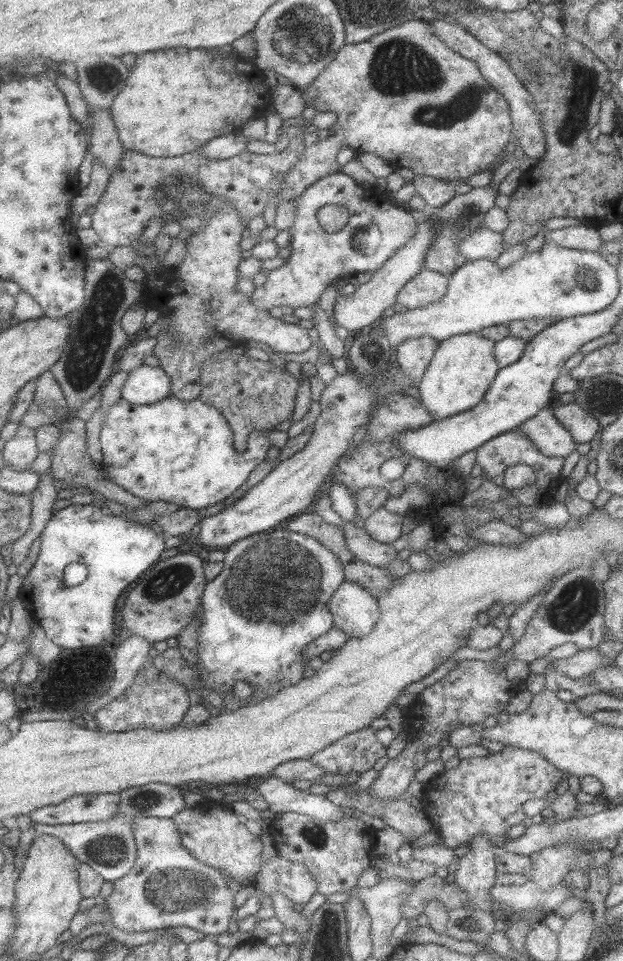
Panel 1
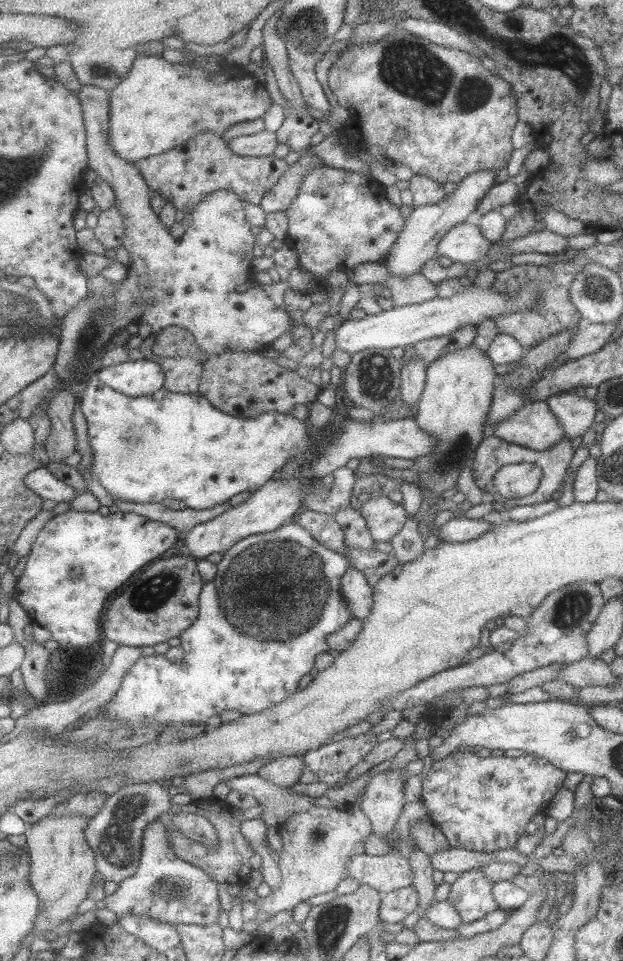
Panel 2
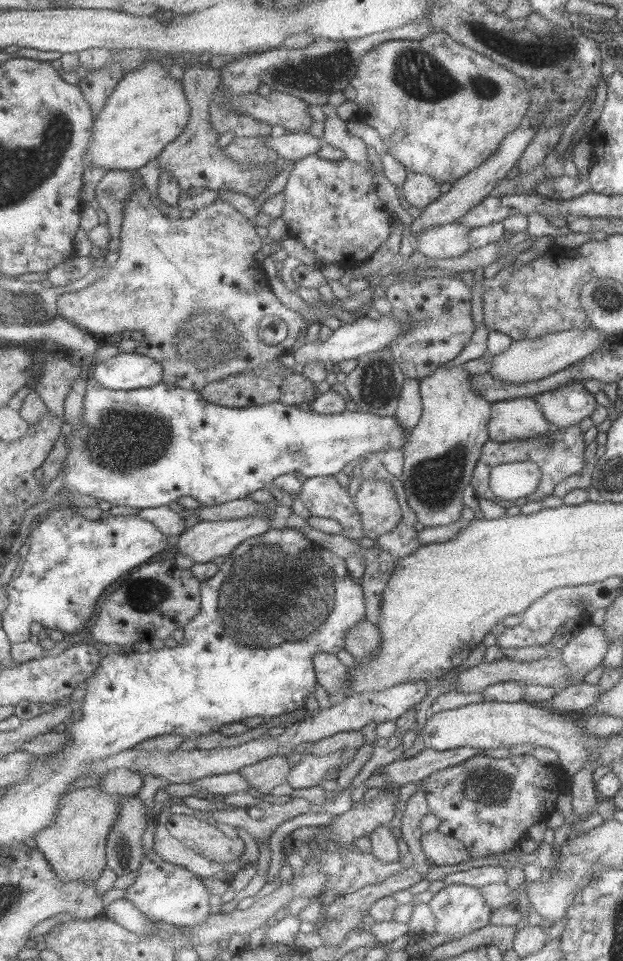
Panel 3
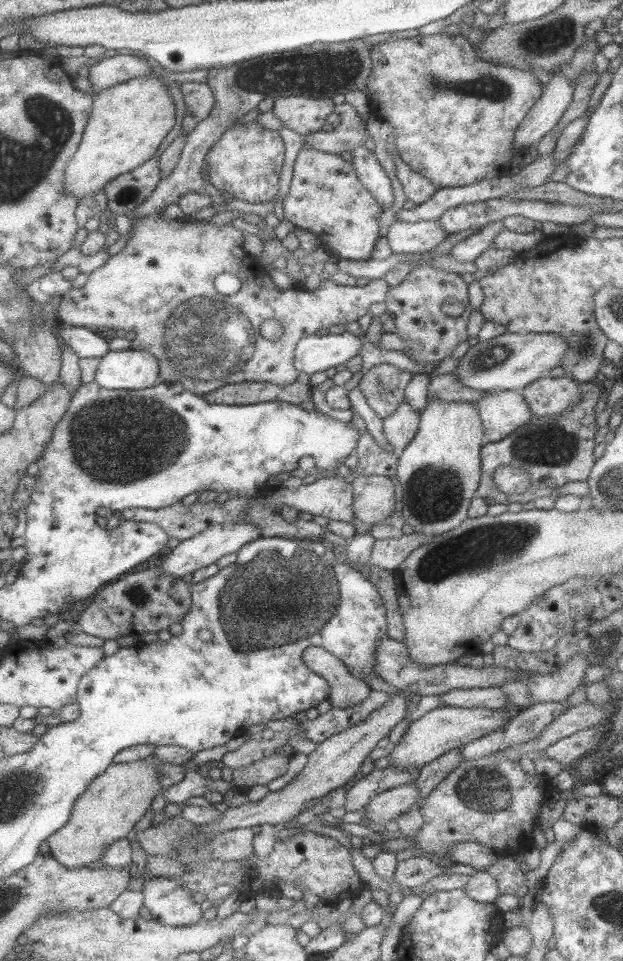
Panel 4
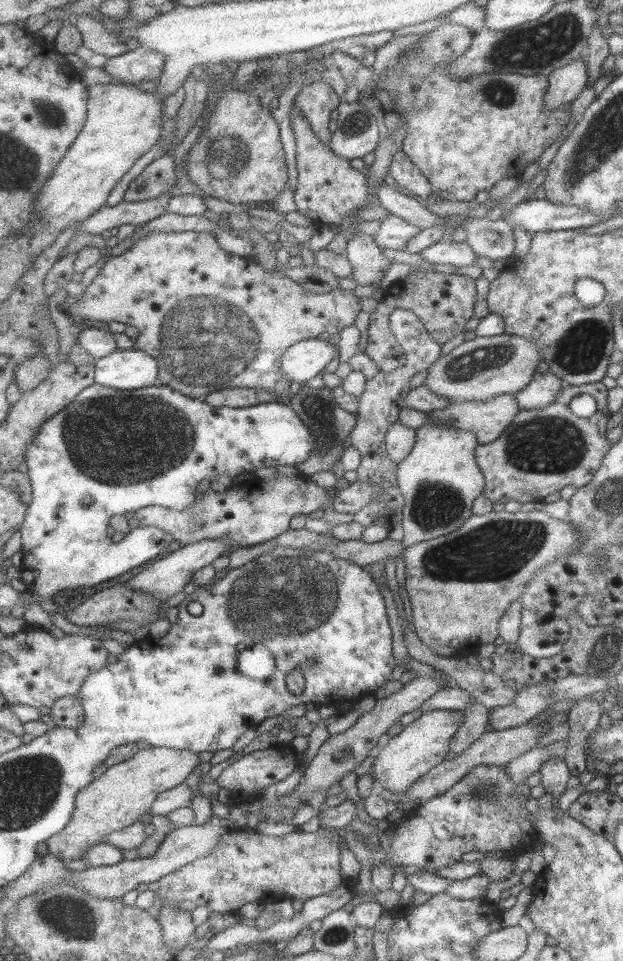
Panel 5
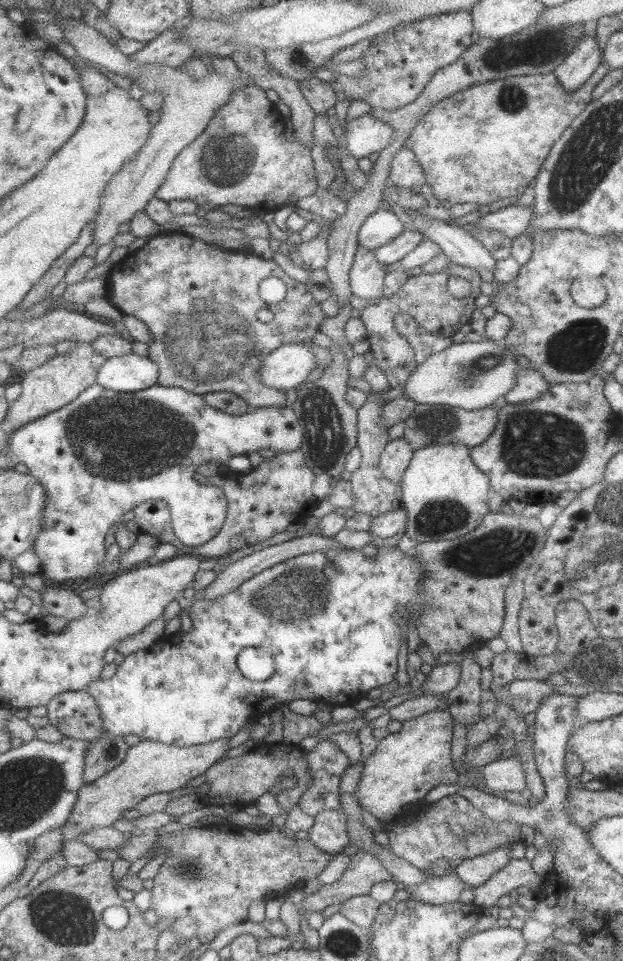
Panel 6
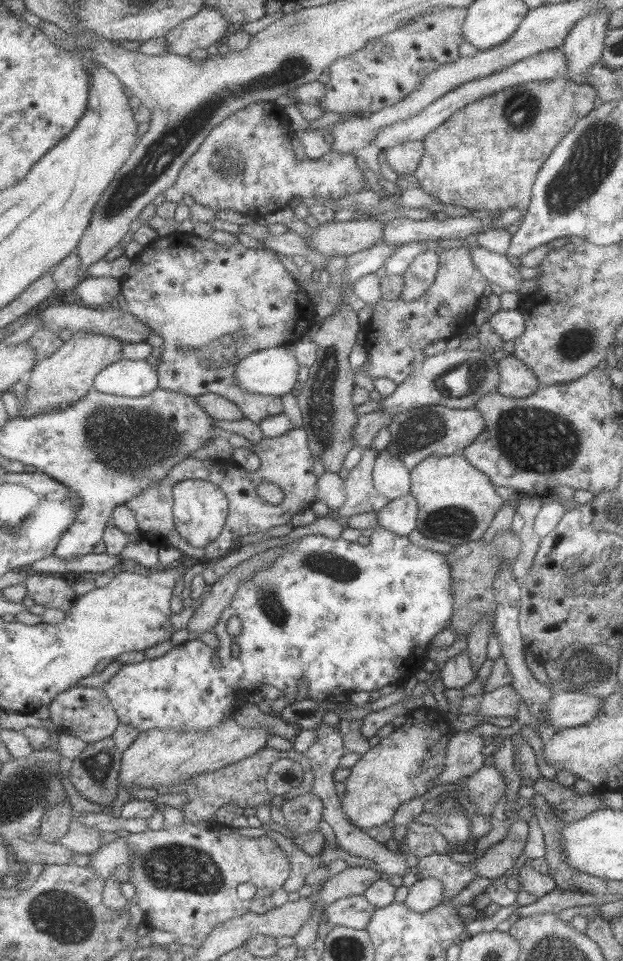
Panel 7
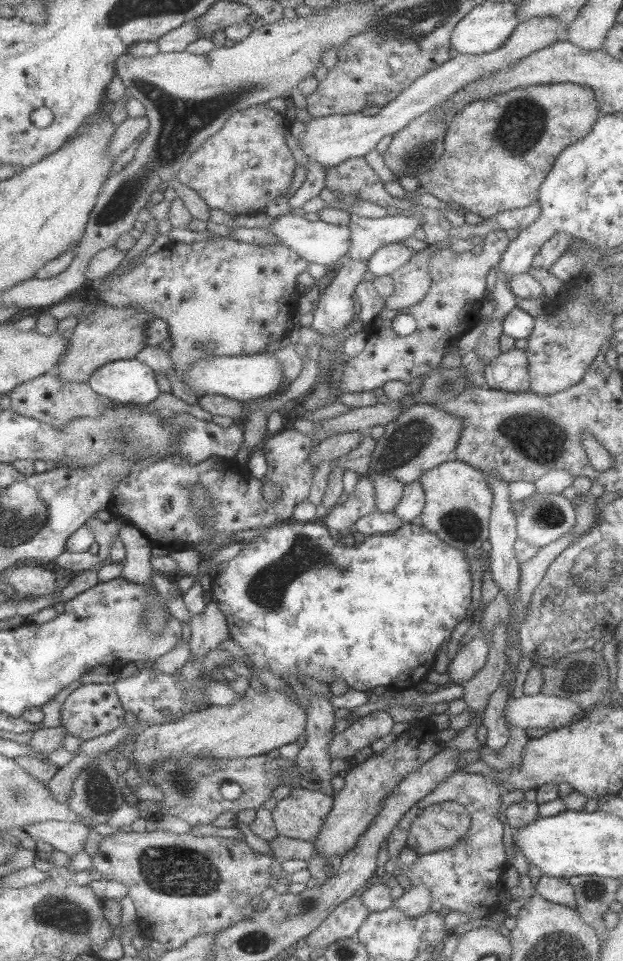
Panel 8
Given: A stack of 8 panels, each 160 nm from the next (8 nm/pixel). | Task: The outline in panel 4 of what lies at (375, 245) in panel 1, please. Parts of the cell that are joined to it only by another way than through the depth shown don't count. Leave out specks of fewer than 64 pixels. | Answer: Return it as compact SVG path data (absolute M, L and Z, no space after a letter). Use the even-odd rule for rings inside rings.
M302 146L292 166L288 193L282 198L283 219L294 227L308 230L320 240L321 246L333 250L338 259L365 260L371 258L371 250L379 238L379 217L383 209L361 184L356 170L349 161L338 154L327 153Z

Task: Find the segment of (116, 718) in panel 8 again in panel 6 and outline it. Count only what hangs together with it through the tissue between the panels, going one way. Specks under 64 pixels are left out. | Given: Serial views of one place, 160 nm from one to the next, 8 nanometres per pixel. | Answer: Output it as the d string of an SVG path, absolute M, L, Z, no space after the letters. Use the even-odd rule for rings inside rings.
M87 689L65 691L58 694L57 697L51 699L47 709L49 724L61 730L64 736L95 742L105 734L103 713L101 713L97 701Z

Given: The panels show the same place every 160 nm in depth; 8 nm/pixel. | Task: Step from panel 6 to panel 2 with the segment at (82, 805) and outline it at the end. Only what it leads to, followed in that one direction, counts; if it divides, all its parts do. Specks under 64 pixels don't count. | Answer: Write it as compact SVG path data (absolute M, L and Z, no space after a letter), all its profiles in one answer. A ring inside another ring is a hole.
M53 814L29 826L25 834L32 860L30 881L41 899L41 912L34 928L36 937L42 937L46 932L53 934L57 926L69 922L91 892L92 882L99 874L94 850L91 850L84 835L91 819L78 814Z

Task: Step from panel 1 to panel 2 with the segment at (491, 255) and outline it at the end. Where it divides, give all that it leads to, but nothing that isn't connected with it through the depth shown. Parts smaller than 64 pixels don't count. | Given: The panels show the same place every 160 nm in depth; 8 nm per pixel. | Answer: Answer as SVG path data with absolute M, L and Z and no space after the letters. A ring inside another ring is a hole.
M461 223L453 226L443 235L436 256L441 255L450 258L453 263L460 262L466 265L482 260L488 253L491 243L473 224Z

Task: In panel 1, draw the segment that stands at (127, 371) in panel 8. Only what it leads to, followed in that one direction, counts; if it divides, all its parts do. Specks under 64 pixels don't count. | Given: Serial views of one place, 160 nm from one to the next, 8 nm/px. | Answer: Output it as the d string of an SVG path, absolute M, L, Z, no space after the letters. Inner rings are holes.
M141 365L129 371L121 396L137 405L155 404L171 396L171 378L158 366Z

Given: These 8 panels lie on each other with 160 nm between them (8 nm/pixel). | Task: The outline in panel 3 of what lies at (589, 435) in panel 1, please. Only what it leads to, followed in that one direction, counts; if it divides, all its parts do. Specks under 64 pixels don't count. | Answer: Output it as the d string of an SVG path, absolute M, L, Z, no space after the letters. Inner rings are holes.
M577 381L541 392L533 399L539 405L543 418L556 429L567 429L578 424L583 418L589 417L597 406L593 394Z

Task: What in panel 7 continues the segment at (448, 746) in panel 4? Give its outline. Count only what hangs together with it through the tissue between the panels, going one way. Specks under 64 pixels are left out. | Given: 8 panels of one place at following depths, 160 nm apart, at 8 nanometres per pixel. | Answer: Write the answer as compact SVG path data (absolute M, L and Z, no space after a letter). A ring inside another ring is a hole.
M419 707L410 710L401 726L381 737L375 746L362 754L350 767L349 776L340 803L345 816L361 830L372 826L389 824L394 812L408 800L423 796L434 786L434 778L441 772L445 762L445 749L449 737L455 732L446 716L432 708Z

